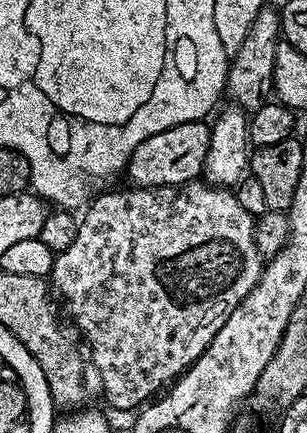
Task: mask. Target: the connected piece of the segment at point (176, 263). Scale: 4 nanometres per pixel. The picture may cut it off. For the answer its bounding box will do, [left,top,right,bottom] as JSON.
[52,181,264,412]

